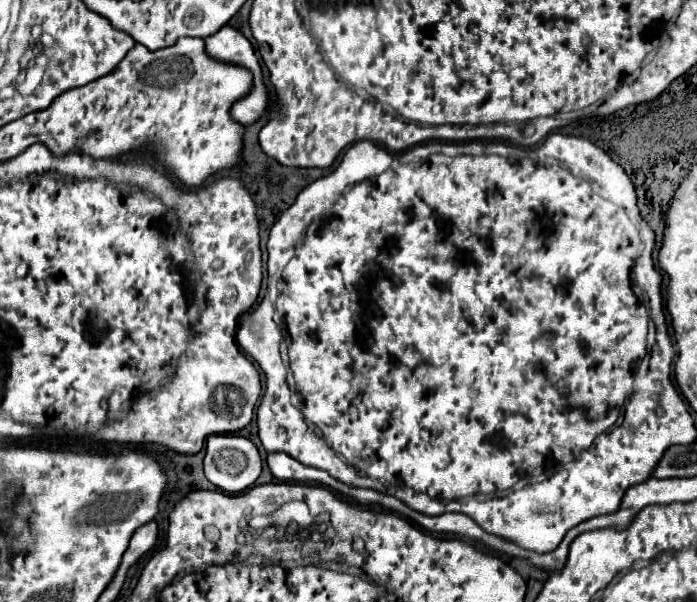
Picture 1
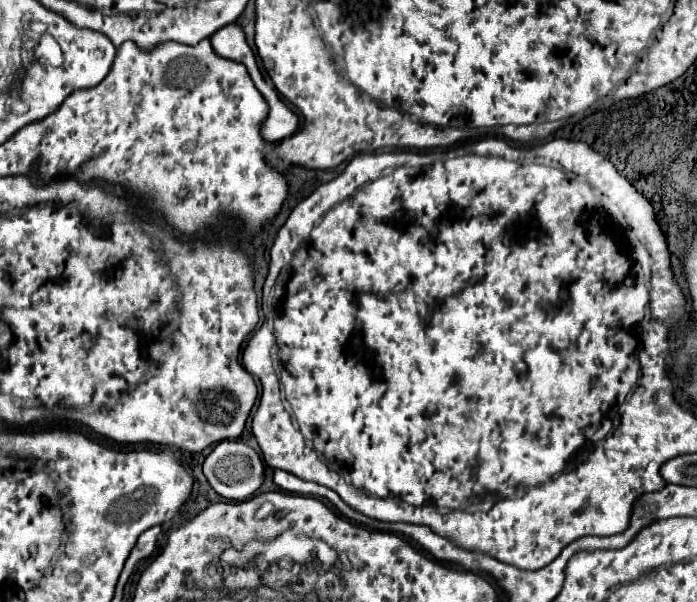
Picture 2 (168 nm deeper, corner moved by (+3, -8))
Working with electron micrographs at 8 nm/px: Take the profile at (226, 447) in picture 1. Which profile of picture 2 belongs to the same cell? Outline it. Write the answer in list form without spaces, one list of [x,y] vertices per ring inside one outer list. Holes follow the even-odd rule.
[[[224,440],[204,460],[204,476],[208,484],[228,500],[246,500],[250,498],[264,480],[264,466],[260,456],[240,440]]]

